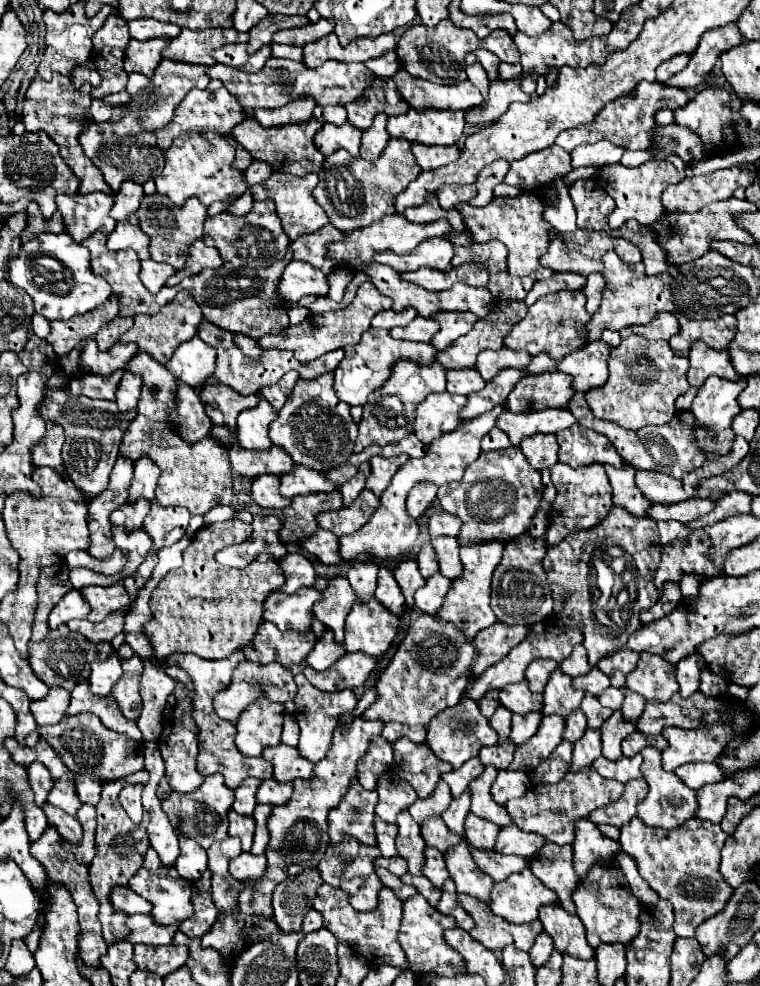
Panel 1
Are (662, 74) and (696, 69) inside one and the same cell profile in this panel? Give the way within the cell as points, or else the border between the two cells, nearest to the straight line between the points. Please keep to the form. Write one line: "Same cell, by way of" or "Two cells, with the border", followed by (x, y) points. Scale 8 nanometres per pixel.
Two cells, with the border (665, 83), (672, 79), (673, 76), (676, 76), (679, 72), (682, 72), (686, 68), (686, 65), (689, 63), (690, 60), (690, 55)

